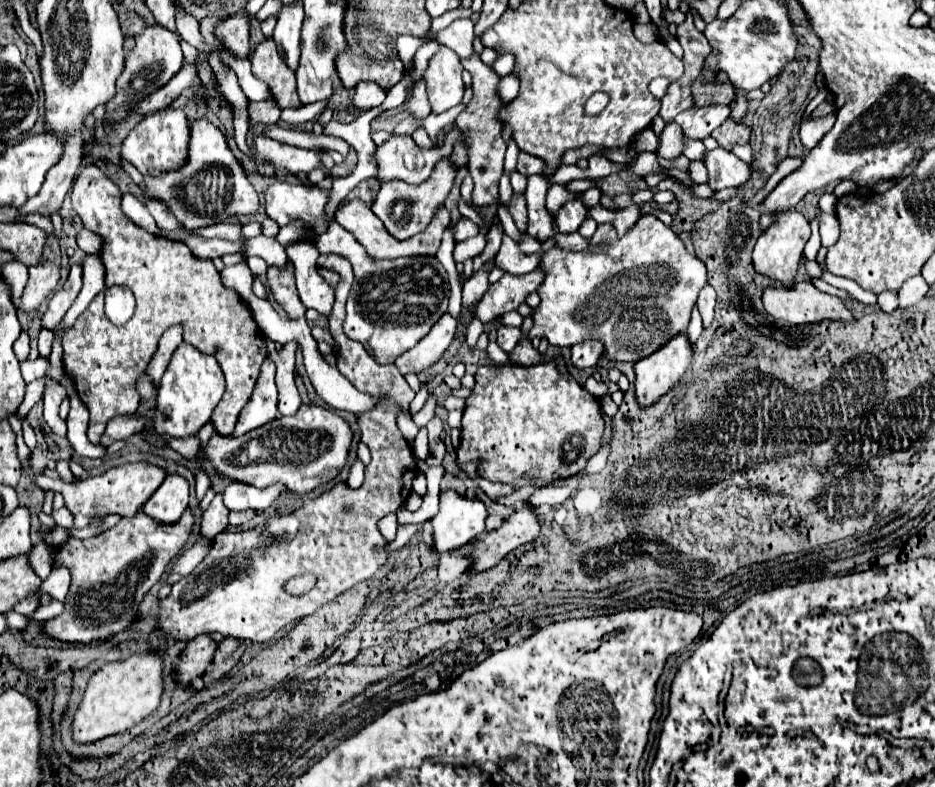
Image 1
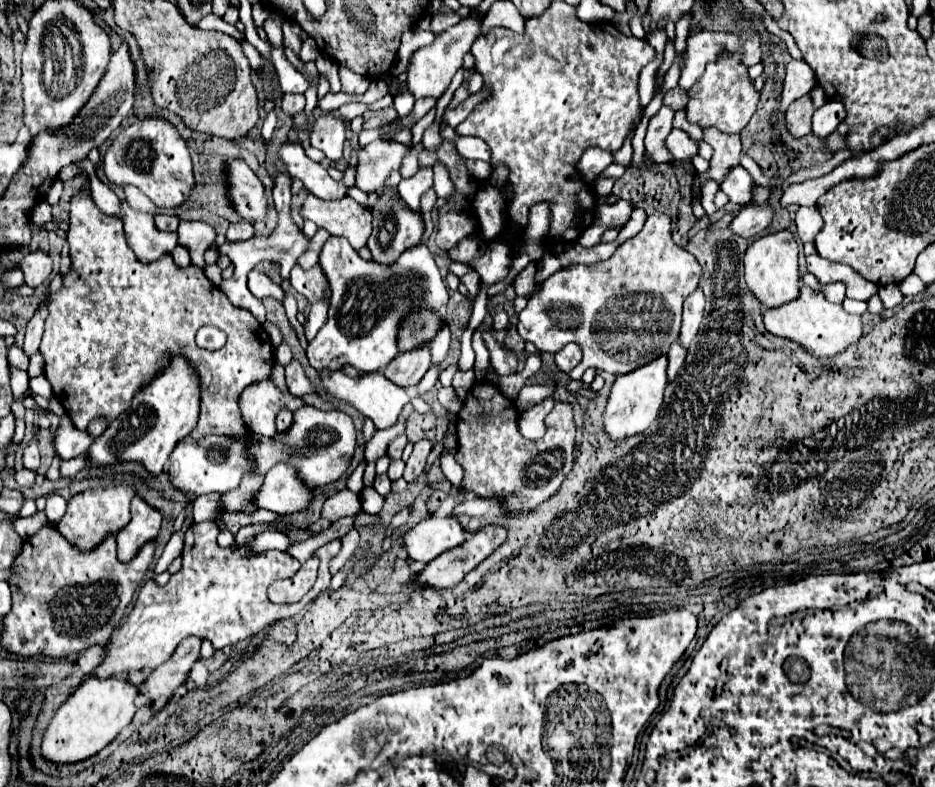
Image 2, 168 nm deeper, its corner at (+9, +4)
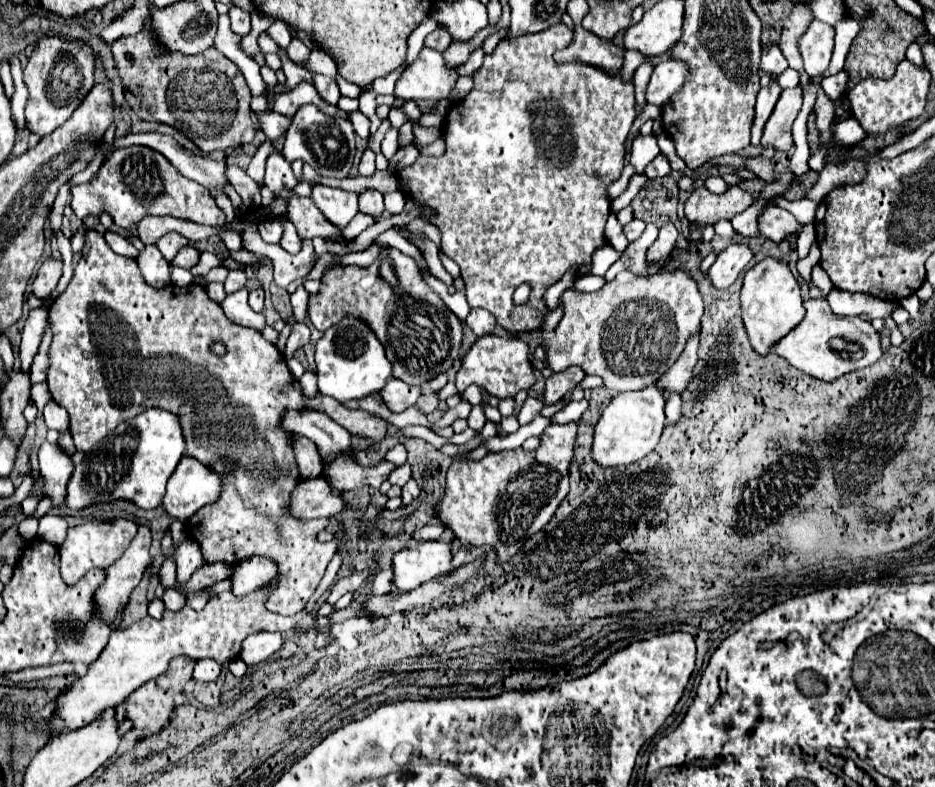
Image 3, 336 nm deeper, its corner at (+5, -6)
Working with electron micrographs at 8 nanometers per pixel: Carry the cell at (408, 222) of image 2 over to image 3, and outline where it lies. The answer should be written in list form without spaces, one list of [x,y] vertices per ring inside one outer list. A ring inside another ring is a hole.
[[[392,246],[382,248],[376,262],[368,268],[330,268],[322,276],[320,292],[308,302],[308,314],[312,324],[322,332],[340,322],[344,314],[366,320],[384,344],[386,358],[394,366],[394,376],[408,384],[424,384],[436,374],[446,372],[458,358],[462,322],[424,284],[416,260]]]

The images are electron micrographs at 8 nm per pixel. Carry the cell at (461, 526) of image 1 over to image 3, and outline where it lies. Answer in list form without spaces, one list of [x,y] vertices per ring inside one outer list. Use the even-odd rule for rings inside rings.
[[[446,540],[410,542],[394,554],[394,586],[400,592],[418,588],[452,566],[452,544]]]

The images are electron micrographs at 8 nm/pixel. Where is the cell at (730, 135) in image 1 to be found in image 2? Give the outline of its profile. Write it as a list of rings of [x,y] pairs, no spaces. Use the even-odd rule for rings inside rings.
[[[704,130],[706,142],[714,148],[714,156],[710,160],[710,170],[704,174],[696,174],[692,182],[692,196],[702,190],[708,180],[722,184],[728,170],[740,164],[740,136],[736,134],[722,134],[720,130]]]

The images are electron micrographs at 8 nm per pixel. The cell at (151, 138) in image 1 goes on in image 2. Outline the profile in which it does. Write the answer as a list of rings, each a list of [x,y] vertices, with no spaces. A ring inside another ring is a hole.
[[[144,118],[122,130],[104,154],[102,168],[112,184],[120,188],[128,184],[136,186],[160,208],[178,208],[186,204],[196,186],[186,140],[182,140],[178,130],[164,118]]]

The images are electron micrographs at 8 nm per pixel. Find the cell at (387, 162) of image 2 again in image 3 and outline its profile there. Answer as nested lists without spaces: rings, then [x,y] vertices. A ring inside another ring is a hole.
[[[364,190],[360,194],[360,212],[364,214],[372,214],[372,216],[380,216],[384,212],[384,200],[382,200],[382,192],[378,190]]]

